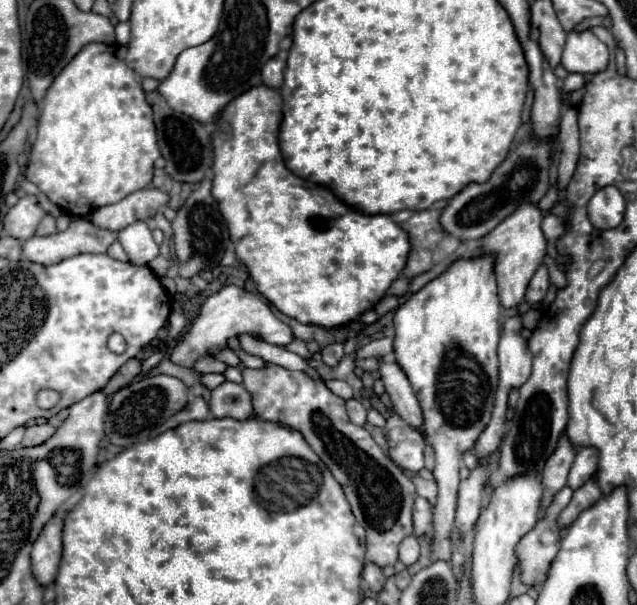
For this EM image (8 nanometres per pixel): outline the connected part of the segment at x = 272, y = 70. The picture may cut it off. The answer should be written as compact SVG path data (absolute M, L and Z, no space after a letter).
M271 57L261 69L263 83L273 89L281 87L283 85L283 69L285 69L285 61L281 61L279 57Z

